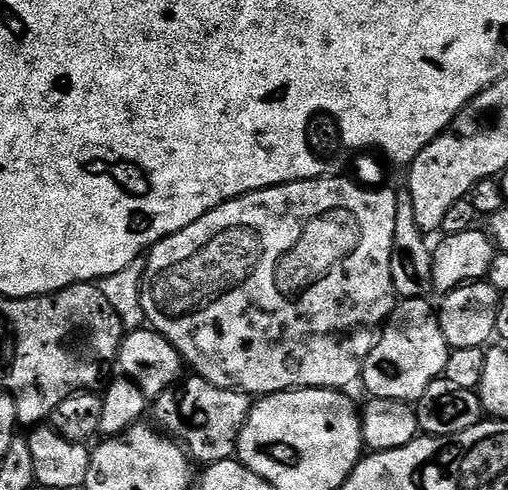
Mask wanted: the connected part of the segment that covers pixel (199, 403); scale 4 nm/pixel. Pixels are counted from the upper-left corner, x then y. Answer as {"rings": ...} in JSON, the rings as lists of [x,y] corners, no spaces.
{"rings":[[[188,377],[154,400],[154,423],[163,434],[175,439],[188,452],[189,459],[200,465],[217,463],[236,455],[236,446],[252,412],[253,402],[253,396],[245,391],[222,389],[218,385],[210,385],[210,381],[205,379]]]}

